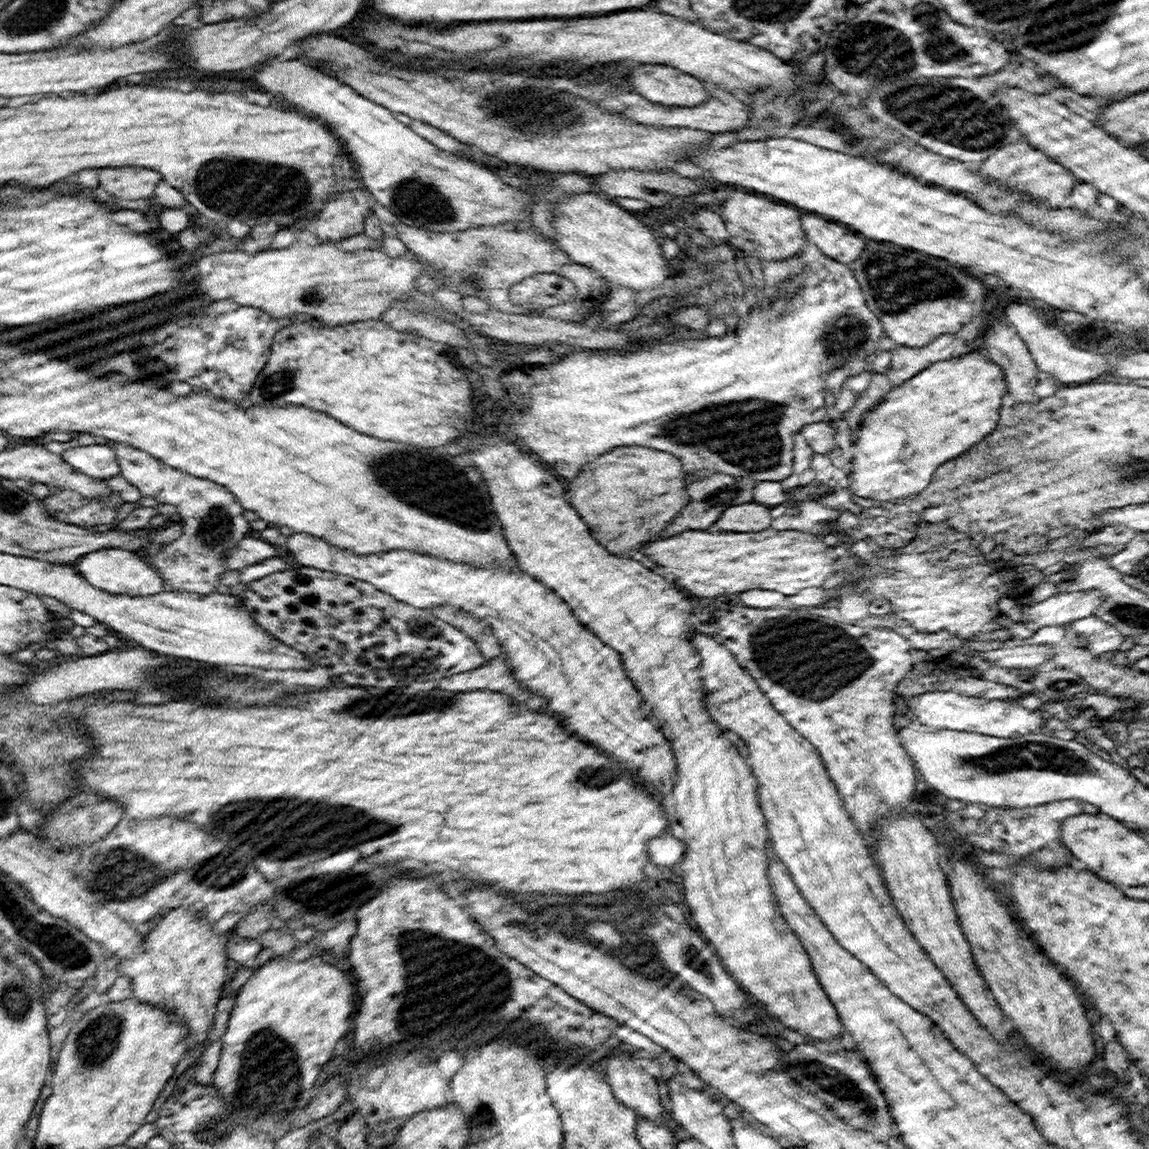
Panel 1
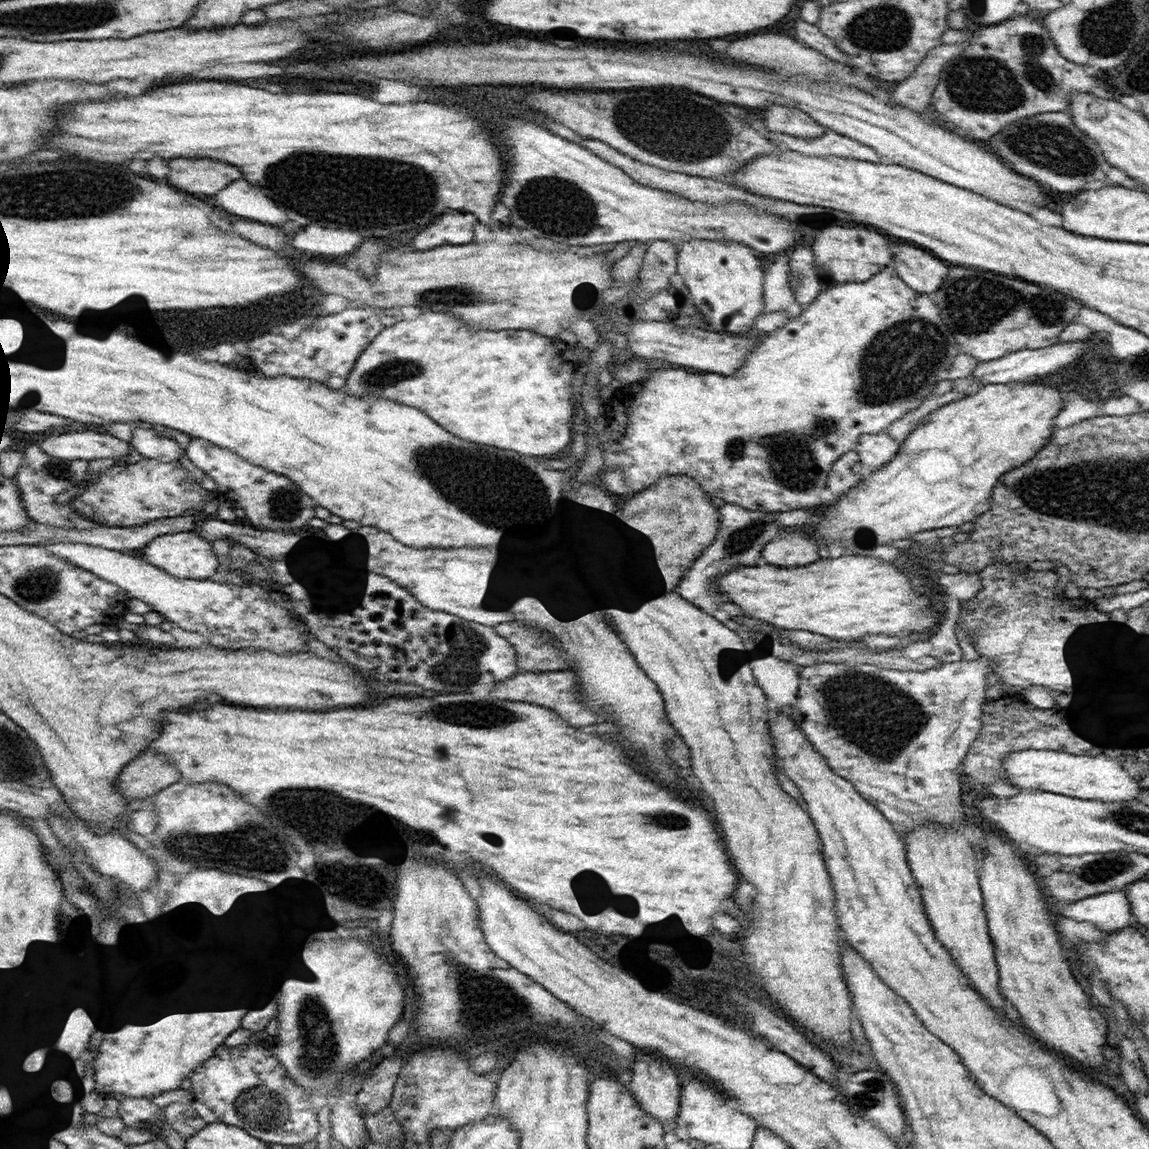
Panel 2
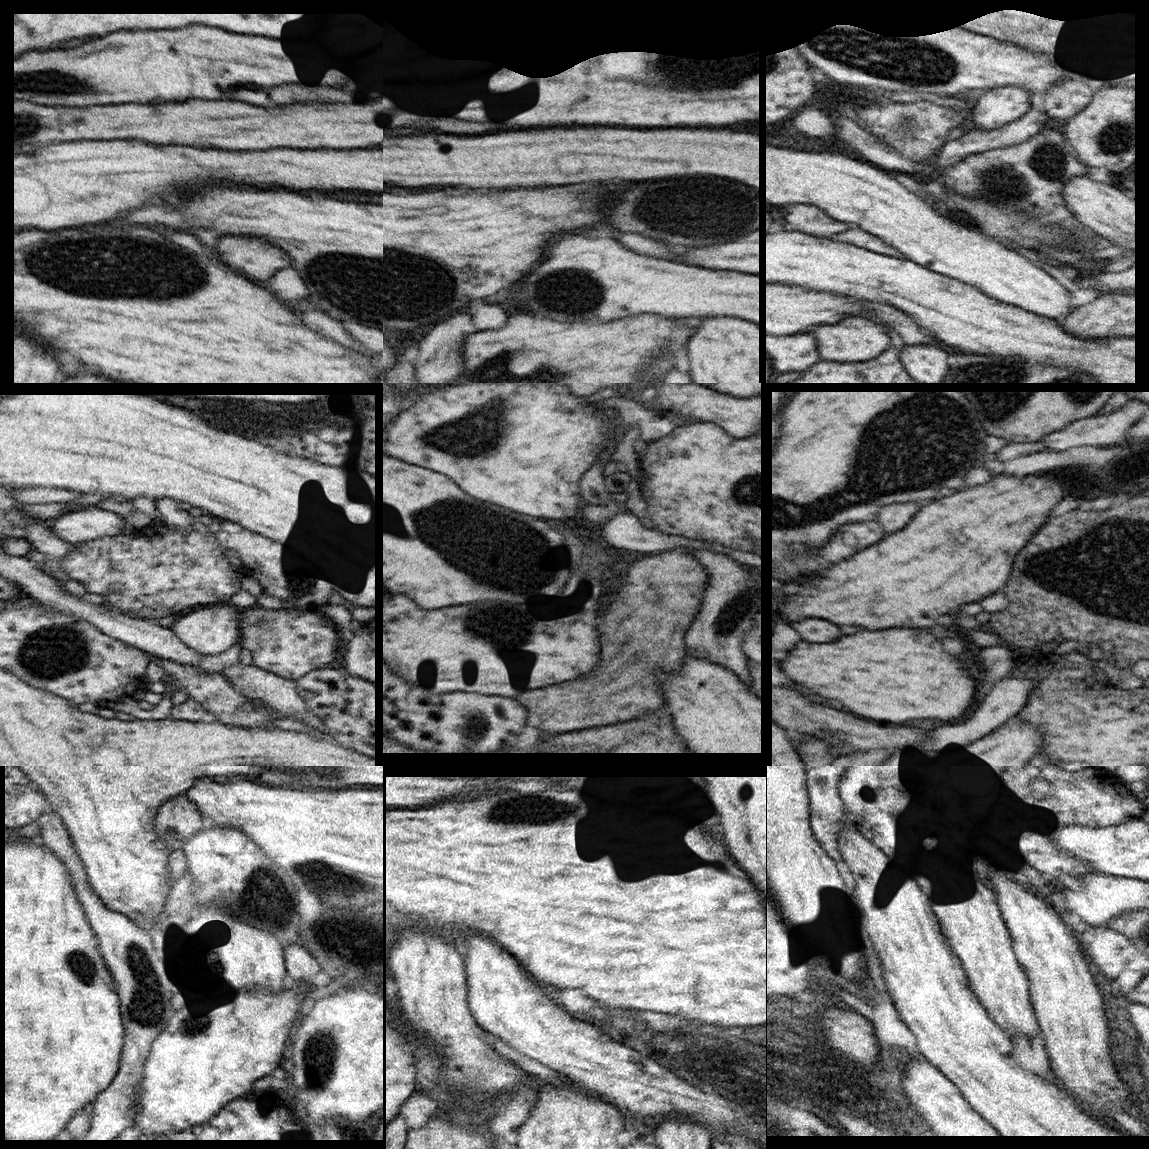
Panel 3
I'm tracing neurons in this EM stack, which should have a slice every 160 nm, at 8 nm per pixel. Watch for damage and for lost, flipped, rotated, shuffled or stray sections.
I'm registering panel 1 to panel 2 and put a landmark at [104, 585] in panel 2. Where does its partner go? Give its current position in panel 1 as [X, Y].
[48, 599]

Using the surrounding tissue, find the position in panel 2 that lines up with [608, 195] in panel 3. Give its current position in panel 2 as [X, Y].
[589, 105]

